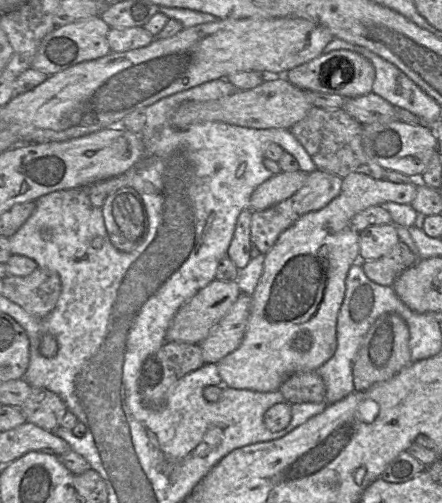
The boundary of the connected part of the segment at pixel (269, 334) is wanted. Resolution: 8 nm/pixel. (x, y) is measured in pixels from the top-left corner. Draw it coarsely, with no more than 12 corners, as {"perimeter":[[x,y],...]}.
{"perimeter":[[363,173],[265,255],[223,386],[272,392],[337,348],[357,213],[416,182]]}

